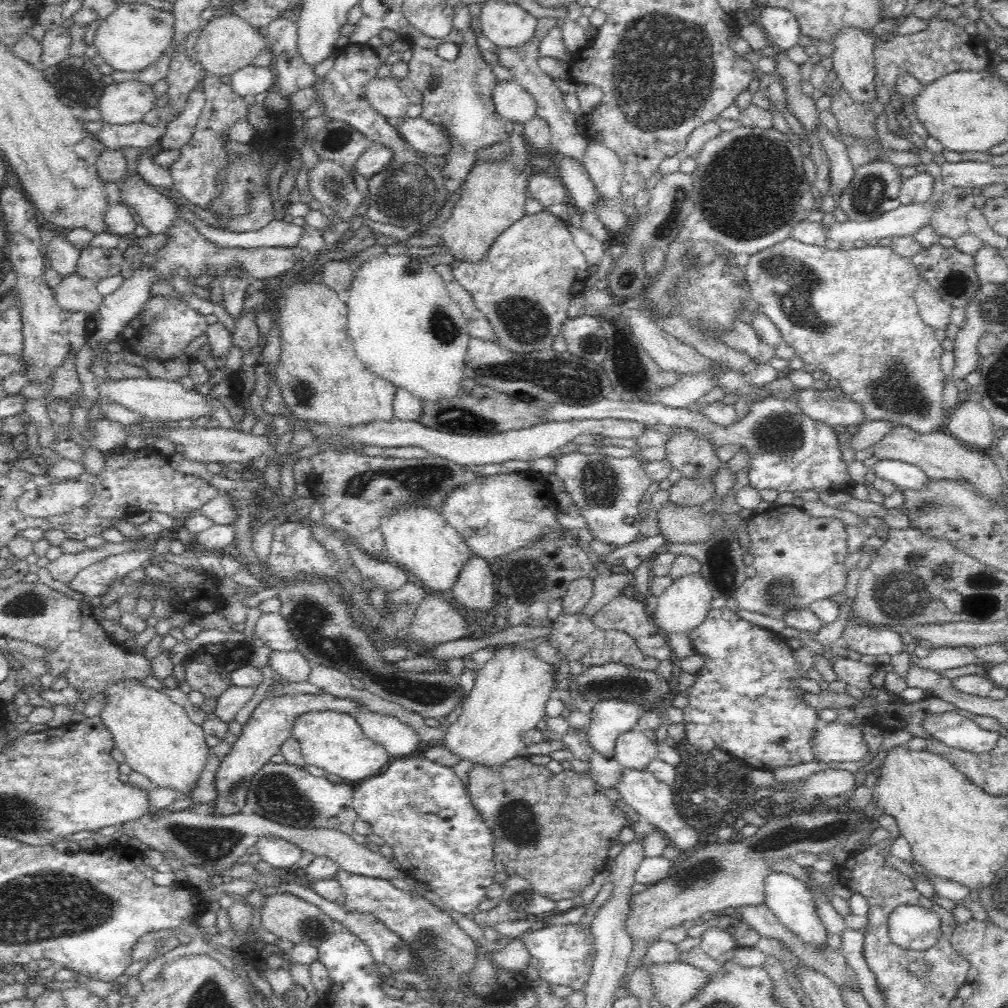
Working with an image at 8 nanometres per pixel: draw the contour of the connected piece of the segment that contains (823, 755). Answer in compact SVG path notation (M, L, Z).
M836 719L829 723L816 723L809 747L813 760L824 764L841 762L856 763L868 754L860 728L853 724L842 724Z

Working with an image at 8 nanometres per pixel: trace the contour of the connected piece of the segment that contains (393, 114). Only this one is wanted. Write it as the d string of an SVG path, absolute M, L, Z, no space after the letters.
M392 76L374 77L366 86L366 97L371 108L387 118L404 118L410 103Z

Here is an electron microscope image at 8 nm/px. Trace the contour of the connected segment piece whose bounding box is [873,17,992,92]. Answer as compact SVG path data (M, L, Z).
M932 17L922 31L910 35L899 35L875 48L875 74L889 91L895 90L896 77L908 71L923 86L952 71L982 71L991 61L991 52L979 37L973 37L954 22Z

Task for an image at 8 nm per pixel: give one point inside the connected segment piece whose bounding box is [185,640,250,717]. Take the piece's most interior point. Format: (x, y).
(209, 669)

